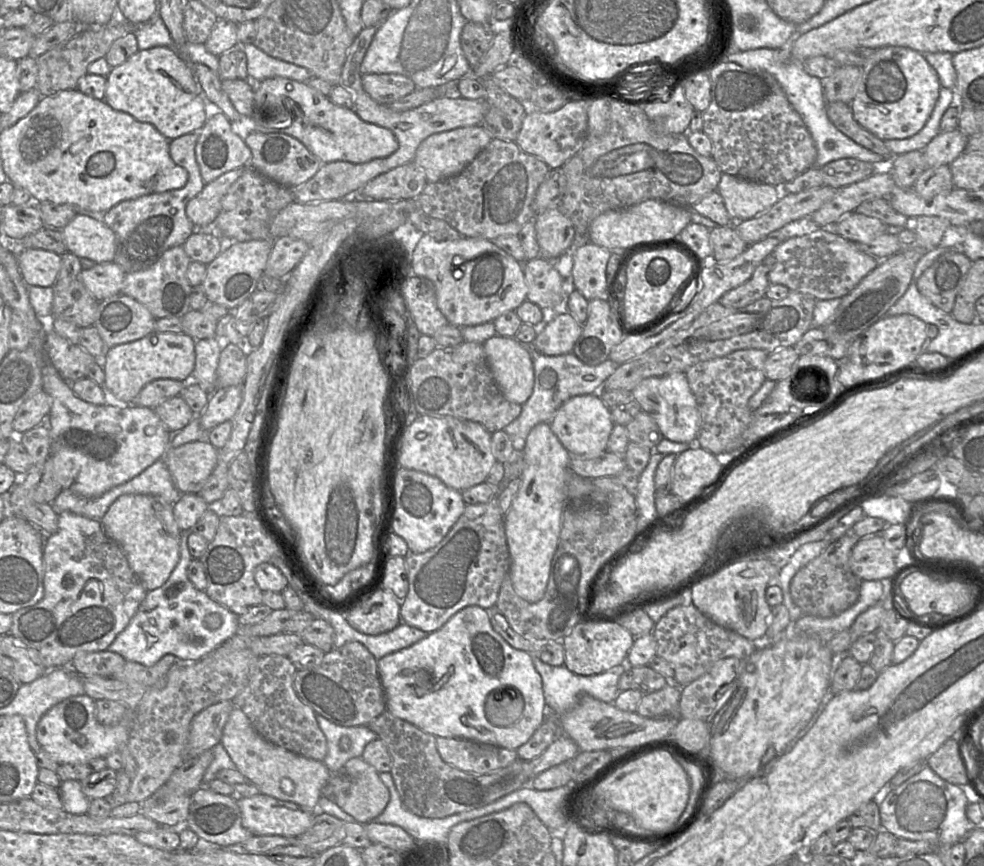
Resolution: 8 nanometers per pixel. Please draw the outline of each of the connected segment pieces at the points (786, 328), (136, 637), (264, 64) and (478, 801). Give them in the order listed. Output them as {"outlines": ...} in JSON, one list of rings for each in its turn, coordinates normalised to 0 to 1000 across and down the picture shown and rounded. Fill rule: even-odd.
{"outlines":[[[[803,336],[795,346],[775,343],[755,356],[739,356],[731,348],[720,353],[702,374],[689,381],[653,409],[628,423],[613,443],[613,449],[642,452],[652,439],[696,430],[705,420],[736,412],[756,403],[771,403],[786,408],[791,403],[807,401],[825,378],[829,345],[821,339]]],[[[184,612],[183,645],[179,655],[165,677],[149,684],[129,724],[118,734],[109,751],[122,755],[128,763],[140,764],[147,769],[159,767],[170,755],[193,767],[206,760],[240,732],[244,722],[242,710],[216,694],[208,682],[201,681],[192,670],[190,656],[196,643],[191,635],[190,622],[191,612]],[[215,708],[225,711],[225,722],[218,727],[207,723],[208,711]],[[200,736],[206,738],[205,744],[199,745]]],[[[258,51],[244,53],[250,62],[252,89],[257,96],[264,96],[277,89],[312,95],[317,89],[311,79],[275,66]]],[[[393,820],[372,838],[383,848],[396,871],[396,894],[410,930],[426,943],[446,946],[488,933],[526,912],[537,901],[542,901],[535,897],[532,890],[533,878],[527,875],[513,887],[492,895],[483,895],[465,889],[447,875],[443,865],[443,853],[440,849],[432,846],[418,835],[399,827]]]]}

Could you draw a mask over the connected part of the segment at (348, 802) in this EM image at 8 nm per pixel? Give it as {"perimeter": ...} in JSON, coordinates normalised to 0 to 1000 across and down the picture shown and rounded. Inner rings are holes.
{"perimeter":[[[367,874],[354,878],[345,891],[335,895],[327,919],[337,923],[362,949],[371,953],[385,942],[395,926],[395,913],[385,900],[385,893]]]}

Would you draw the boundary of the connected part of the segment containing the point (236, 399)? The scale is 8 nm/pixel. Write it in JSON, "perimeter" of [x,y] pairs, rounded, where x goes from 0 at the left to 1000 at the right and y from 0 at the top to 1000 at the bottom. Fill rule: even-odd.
{"perimeter":[[[247,445],[232,446],[220,449],[213,455],[211,467],[203,479],[203,490],[213,498],[221,491],[234,486],[247,460]]]}

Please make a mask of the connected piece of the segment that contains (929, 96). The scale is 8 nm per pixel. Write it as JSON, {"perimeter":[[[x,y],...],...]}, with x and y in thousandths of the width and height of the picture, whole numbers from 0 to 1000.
{"perimeter":[[[922,54],[888,58],[875,79],[874,97],[864,119],[868,137],[893,161],[921,161],[933,154],[953,115],[956,97],[939,64]]]}

